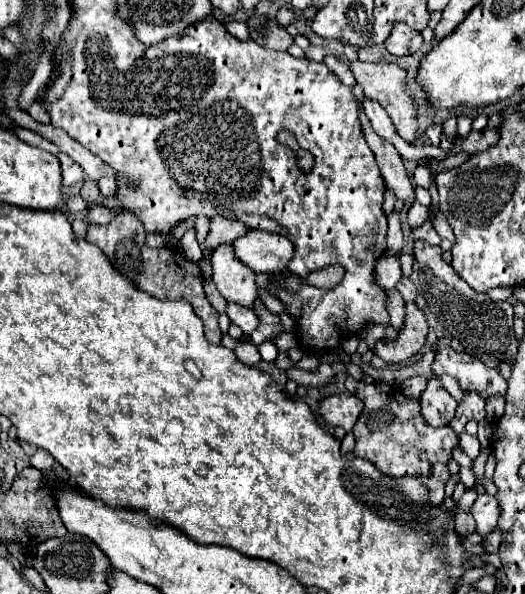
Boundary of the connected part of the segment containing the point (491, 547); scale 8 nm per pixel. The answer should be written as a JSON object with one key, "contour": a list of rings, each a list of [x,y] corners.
{"contour":[[[493,530],[484,540],[485,550],[488,553],[497,553],[500,542],[502,542],[502,532],[500,530]]]}

